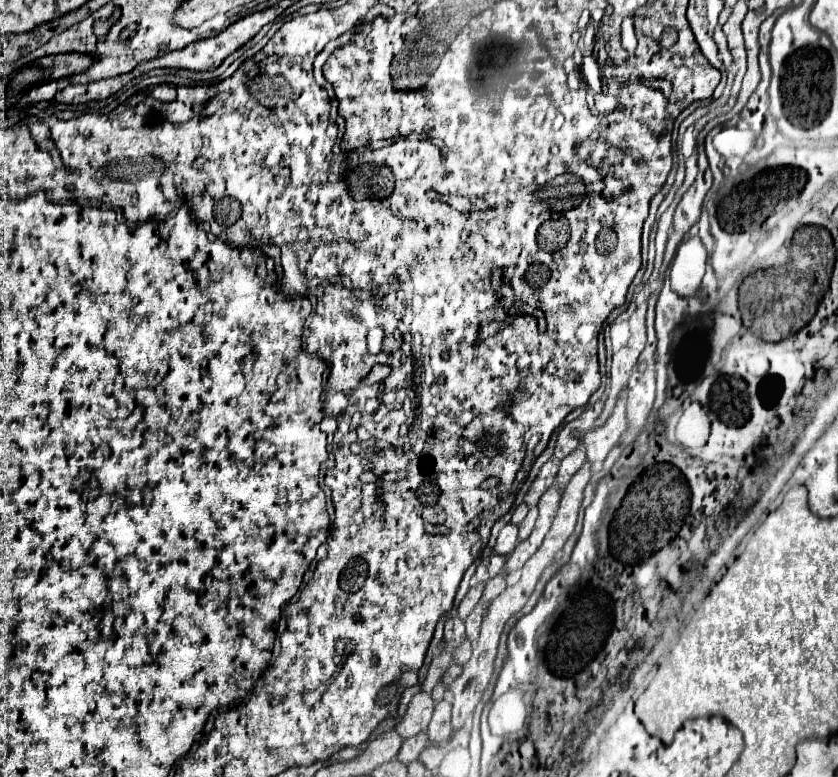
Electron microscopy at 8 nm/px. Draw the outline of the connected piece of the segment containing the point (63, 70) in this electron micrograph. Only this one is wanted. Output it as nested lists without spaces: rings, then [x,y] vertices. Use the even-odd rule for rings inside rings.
[[[71,52],[71,54],[45,56],[37,64],[49,68],[49,78],[63,78],[63,76],[71,76],[71,74],[83,72],[85,68],[91,68],[93,62],[95,62],[95,56]]]

